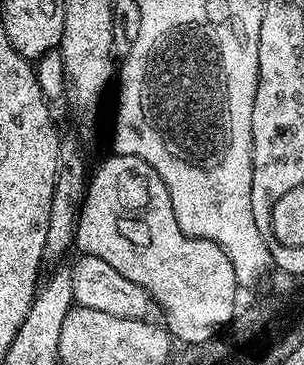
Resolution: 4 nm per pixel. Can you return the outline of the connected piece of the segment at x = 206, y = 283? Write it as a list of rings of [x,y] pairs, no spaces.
[[[113,153],[110,156],[98,169],[96,167],[86,184],[80,223],[77,226],[76,248],[82,254],[106,261],[107,265],[118,270],[123,277],[143,288],[154,304],[163,309],[167,317],[166,330],[180,344],[199,344],[216,338],[237,312],[235,305],[239,284],[226,251],[218,243],[191,238],[183,233],[178,221],[175,220],[170,193],[163,179],[151,165],[134,155]]]

